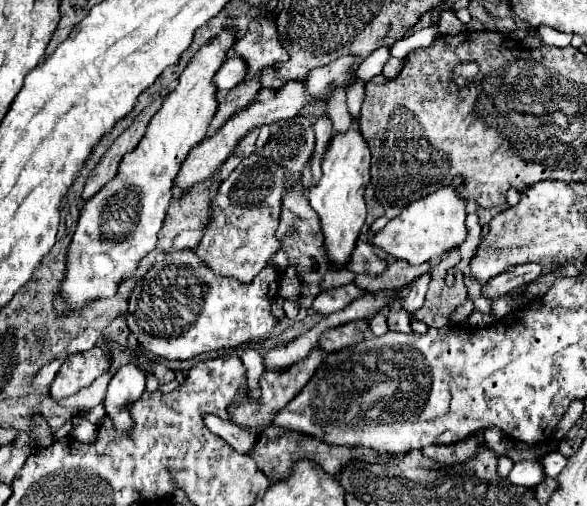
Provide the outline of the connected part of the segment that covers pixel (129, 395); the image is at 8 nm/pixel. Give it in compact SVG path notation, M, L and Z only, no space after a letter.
M127 364L121 366L109 382L105 396L105 414L111 418L113 428L121 434L133 432L133 418L129 414L129 404L141 398L145 392L145 374L141 368Z

